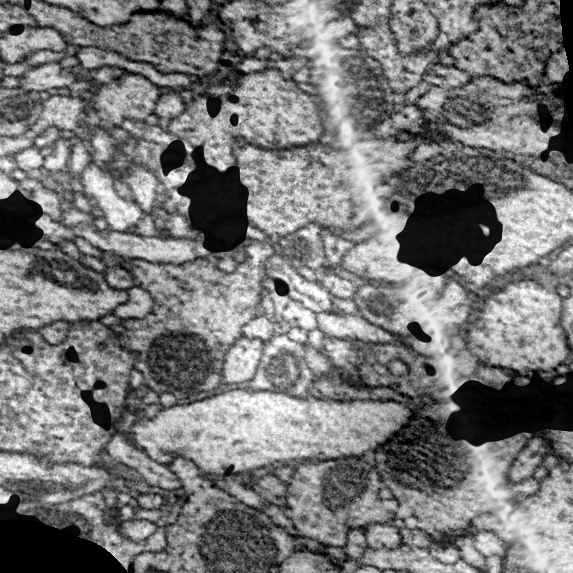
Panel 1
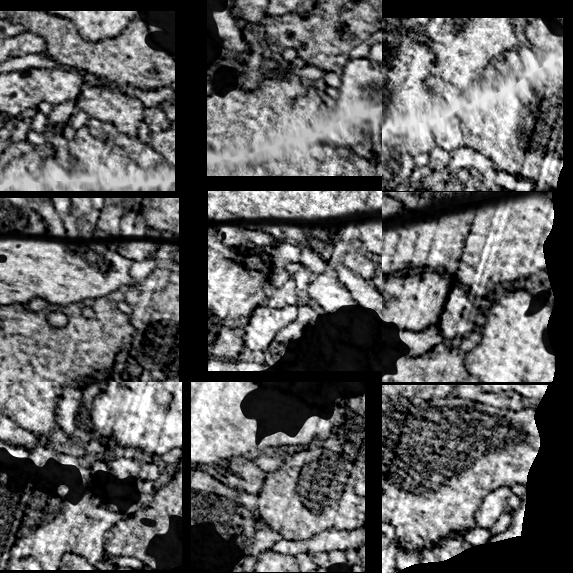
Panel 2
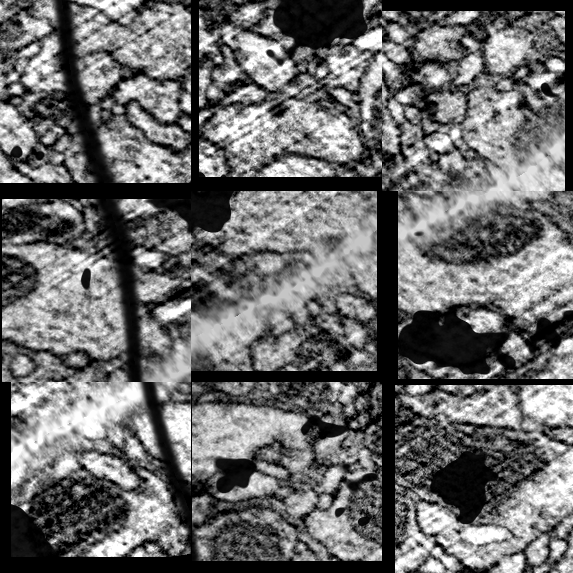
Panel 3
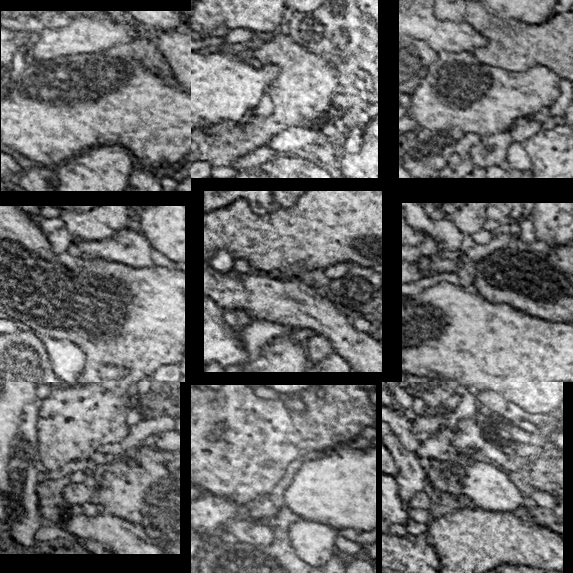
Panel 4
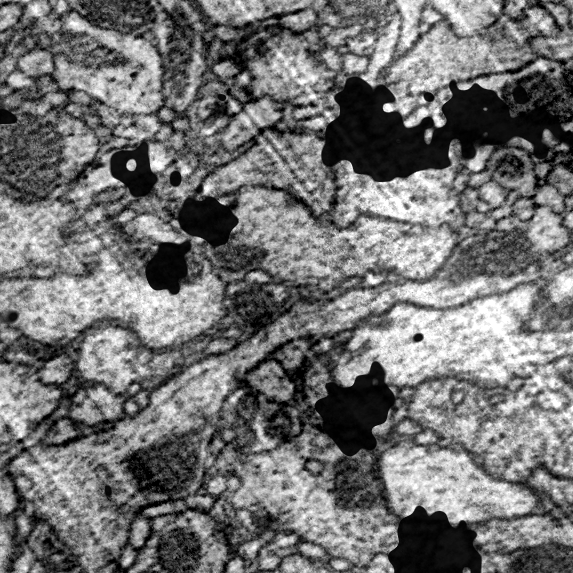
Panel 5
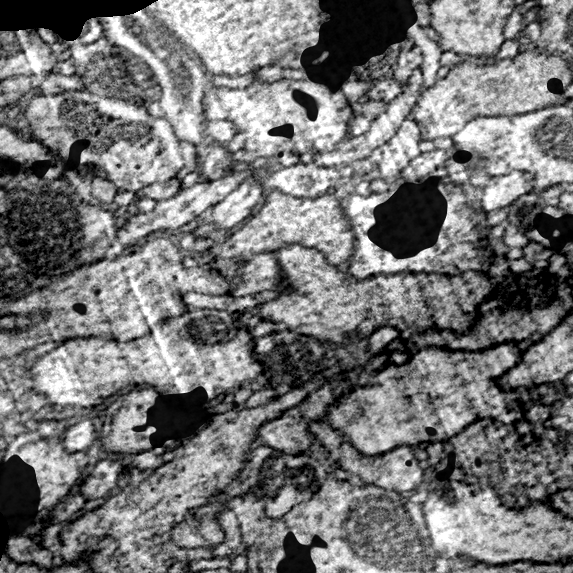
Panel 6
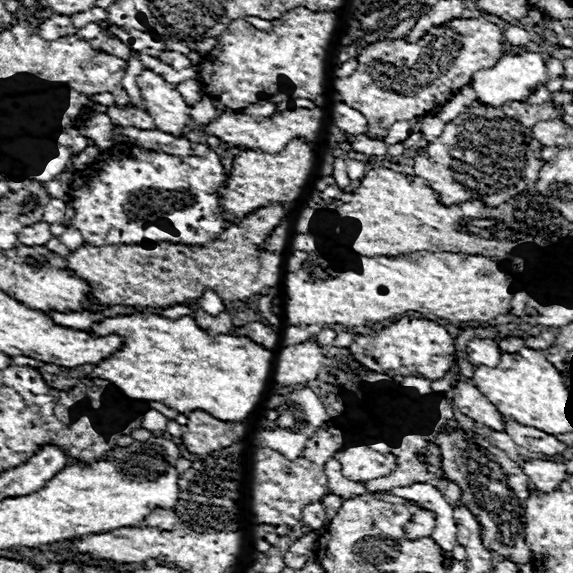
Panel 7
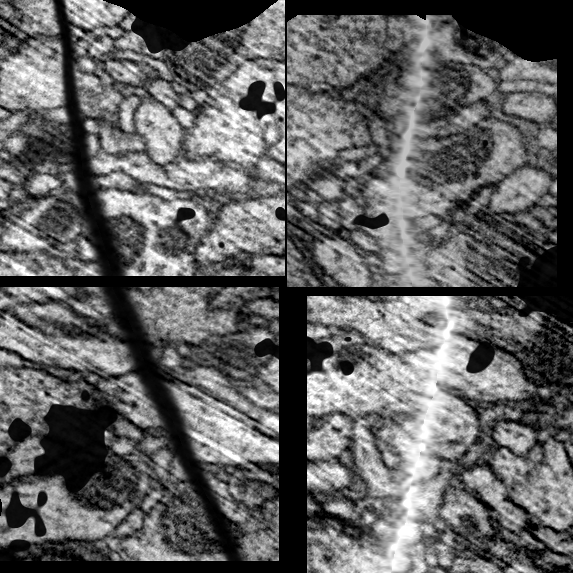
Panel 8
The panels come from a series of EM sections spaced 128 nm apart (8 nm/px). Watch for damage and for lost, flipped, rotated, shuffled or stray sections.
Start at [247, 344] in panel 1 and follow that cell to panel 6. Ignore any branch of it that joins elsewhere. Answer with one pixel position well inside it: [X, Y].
[289, 434]

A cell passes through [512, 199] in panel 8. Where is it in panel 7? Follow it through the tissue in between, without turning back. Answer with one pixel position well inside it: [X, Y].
[516, 76]

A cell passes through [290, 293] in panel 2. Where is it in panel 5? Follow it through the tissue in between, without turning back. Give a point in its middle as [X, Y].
[292, 355]

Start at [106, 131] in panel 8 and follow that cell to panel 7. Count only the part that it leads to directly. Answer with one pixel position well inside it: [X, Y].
[123, 118]

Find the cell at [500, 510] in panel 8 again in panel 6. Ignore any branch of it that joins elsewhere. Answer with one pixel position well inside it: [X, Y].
[106, 473]

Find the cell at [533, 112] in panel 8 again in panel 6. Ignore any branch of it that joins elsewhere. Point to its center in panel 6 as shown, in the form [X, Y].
[10, 90]

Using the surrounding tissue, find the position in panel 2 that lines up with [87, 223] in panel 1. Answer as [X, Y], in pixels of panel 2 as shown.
[89, 223]

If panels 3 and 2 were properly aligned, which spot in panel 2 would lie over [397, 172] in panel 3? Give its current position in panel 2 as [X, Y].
[390, 167]

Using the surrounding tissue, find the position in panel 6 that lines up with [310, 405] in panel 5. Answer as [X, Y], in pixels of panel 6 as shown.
[336, 458]

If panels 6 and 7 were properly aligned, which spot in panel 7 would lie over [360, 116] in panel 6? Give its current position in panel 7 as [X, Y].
[204, 74]

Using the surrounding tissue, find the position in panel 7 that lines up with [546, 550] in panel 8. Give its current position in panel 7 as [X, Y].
[547, 457]

